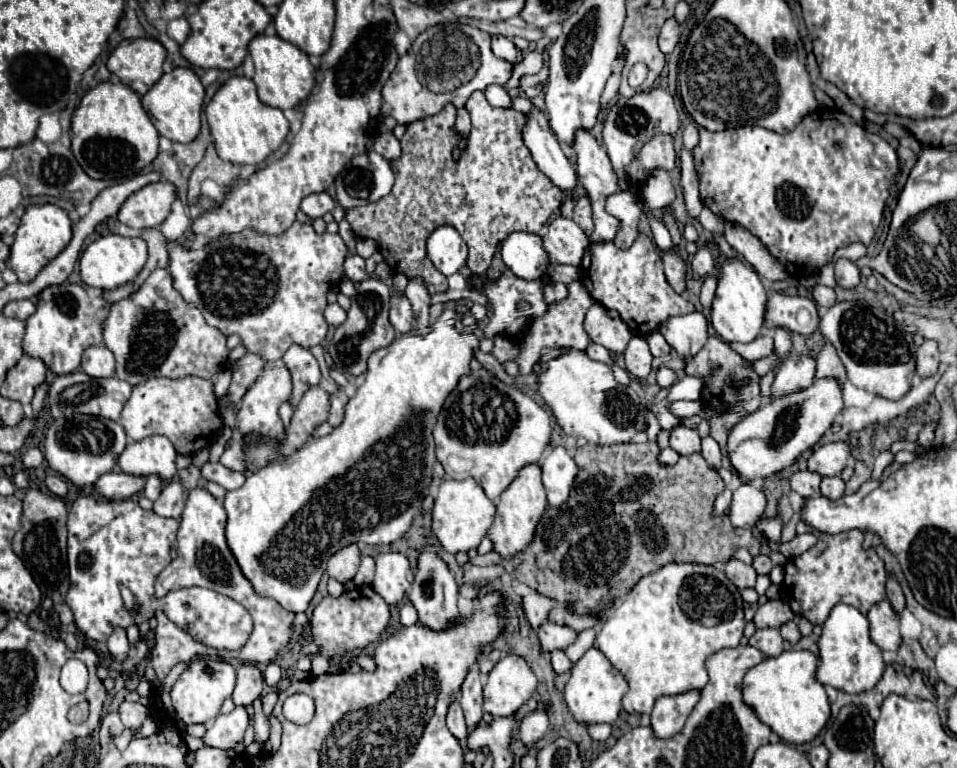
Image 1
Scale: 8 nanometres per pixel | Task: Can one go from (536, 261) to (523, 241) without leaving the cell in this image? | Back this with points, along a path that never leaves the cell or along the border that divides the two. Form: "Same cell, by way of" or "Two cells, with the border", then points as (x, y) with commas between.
Same cell, by way of (532, 251)

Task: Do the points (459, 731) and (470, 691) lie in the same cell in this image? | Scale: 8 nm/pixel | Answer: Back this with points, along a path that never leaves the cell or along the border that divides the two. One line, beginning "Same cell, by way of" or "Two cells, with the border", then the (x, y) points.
Two cells, with the border (458, 699), (464, 714), (464, 719), (468, 731), (470, 733)

